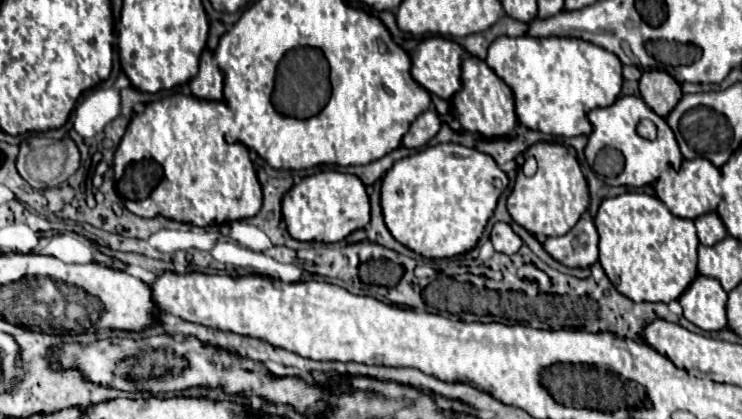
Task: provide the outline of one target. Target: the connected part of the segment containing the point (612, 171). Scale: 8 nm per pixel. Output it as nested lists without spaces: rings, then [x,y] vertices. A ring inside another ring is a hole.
[[[618,97],[610,107],[596,107],[588,113],[592,127],[592,133],[588,137],[586,145],[586,161],[590,167],[602,175],[602,181],[608,185],[624,185],[624,187],[642,187],[660,177],[660,173],[672,165],[680,167],[682,155],[676,143],[676,137],[672,135],[672,129],[668,127],[666,119],[656,115],[640,97]],[[642,119],[648,119],[656,125],[656,139],[644,139],[638,135],[636,127]]]

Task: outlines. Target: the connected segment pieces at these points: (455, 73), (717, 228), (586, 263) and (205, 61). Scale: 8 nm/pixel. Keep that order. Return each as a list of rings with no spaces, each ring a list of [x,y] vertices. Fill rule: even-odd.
[[[428,37],[412,51],[412,77],[430,93],[438,95],[440,99],[452,99],[454,93],[460,91],[460,65],[462,65],[464,49],[446,37]]]
[[[708,213],[708,215],[700,215],[700,219],[694,221],[696,229],[698,229],[698,239],[702,245],[714,245],[720,239],[724,239],[726,227],[722,223],[722,219],[718,217],[718,213]]]
[[[580,219],[566,235],[548,237],[544,249],[566,267],[590,267],[598,261],[598,231],[592,219]]]
[[[205,48],[200,57],[200,73],[190,81],[190,89],[200,99],[222,99],[224,77],[214,61],[214,51]]]

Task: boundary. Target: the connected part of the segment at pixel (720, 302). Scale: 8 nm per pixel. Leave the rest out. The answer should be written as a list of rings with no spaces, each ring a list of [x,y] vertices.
[[[698,275],[680,295],[684,317],[704,331],[718,331],[726,327],[726,291],[712,279]]]

